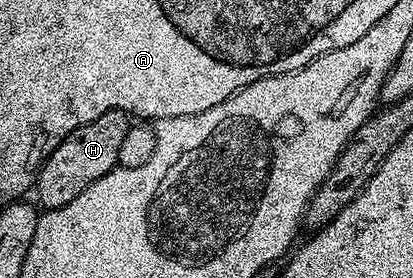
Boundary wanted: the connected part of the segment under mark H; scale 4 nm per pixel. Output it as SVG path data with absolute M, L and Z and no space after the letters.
M117 108L72 130L72 134L68 134L68 138L64 138L64 142L60 142L56 150L52 150L50 157L42 161L36 181L37 203L43 209L68 206L68 202L72 202L76 194L88 190L88 186L92 186L96 178L104 178L104 174L119 167L120 145L124 143L131 123L131 117Z

